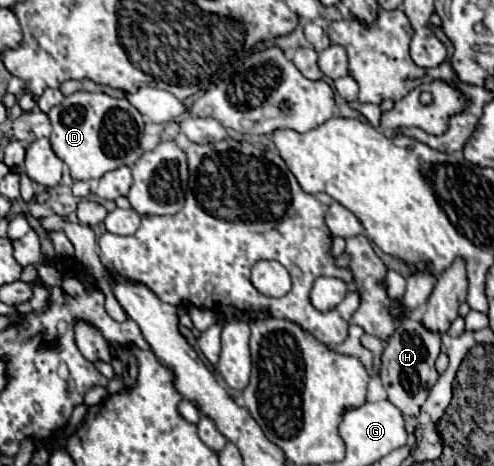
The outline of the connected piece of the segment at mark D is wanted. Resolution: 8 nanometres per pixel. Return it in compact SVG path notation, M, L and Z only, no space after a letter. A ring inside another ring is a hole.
M77 91L67 95L63 103L49 111L53 127L51 147L55 155L69 165L73 179L101 179L107 171L115 171L123 165L131 167L143 153L139 149L139 117L141 115L127 99L113 99L105 93Z

